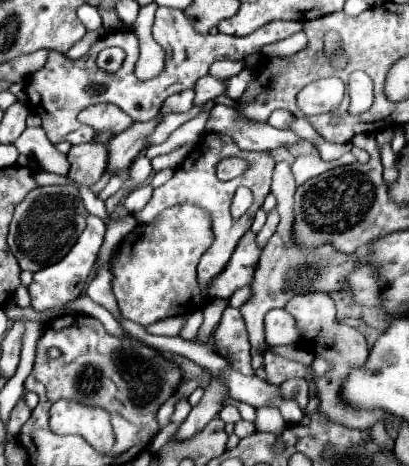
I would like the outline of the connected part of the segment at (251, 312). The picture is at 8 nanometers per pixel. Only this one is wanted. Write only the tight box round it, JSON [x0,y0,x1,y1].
[241,163,359,369]

